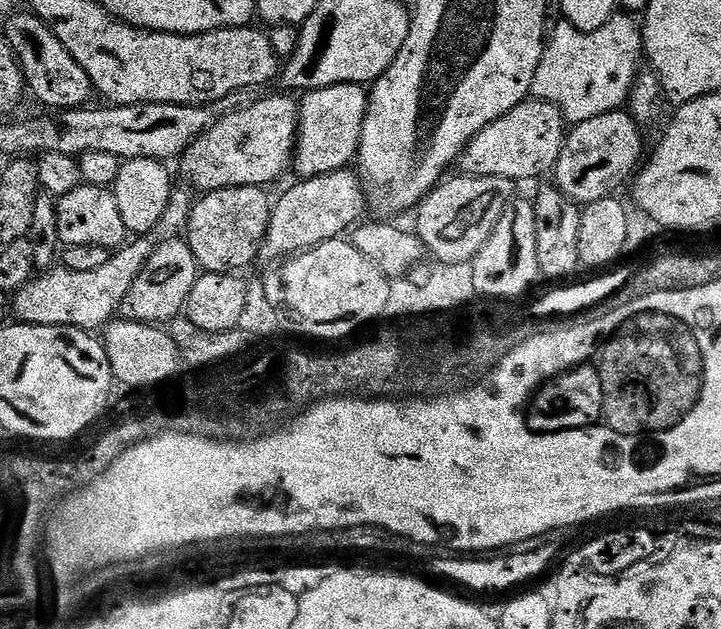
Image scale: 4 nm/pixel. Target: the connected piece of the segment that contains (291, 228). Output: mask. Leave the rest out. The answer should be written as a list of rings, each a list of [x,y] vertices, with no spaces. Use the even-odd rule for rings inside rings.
[[[341,170],[325,176],[304,178],[299,182],[301,184],[294,185],[289,192],[282,193],[280,201],[275,201],[268,232],[260,248],[263,259],[276,262],[316,248],[327,240],[343,237],[344,231],[348,232],[361,219],[359,216],[364,212],[364,200],[366,204],[366,188],[355,171]]]

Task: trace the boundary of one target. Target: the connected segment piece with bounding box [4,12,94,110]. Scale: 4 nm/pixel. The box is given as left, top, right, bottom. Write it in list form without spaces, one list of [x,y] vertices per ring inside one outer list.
[[[22,13],[15,15],[14,24],[4,29],[4,35],[21,65],[29,91],[50,110],[79,109],[87,105],[94,92],[89,75],[40,17]]]

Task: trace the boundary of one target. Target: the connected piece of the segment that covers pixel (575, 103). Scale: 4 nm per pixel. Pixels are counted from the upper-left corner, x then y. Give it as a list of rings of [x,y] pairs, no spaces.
[[[617,14],[593,32],[583,32],[567,22],[560,22],[556,29],[553,27],[544,46],[544,57],[540,59],[540,65],[534,74],[531,95],[535,99],[553,104],[563,112],[565,121],[573,125],[607,112],[614,112],[616,109],[623,109],[629,103],[632,87],[636,85],[637,75],[642,68],[640,60],[642,64],[644,56],[641,25],[632,24],[631,19],[633,20],[631,15]]]

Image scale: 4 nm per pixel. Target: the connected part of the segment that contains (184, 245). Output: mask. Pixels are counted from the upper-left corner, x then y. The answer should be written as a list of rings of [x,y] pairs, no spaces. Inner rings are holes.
[[[172,238],[172,248],[164,248],[164,252],[153,251],[152,259],[141,270],[140,277],[123,302],[123,315],[143,324],[163,325],[163,320],[172,320],[179,312],[181,315],[185,311],[197,275],[198,265],[187,239]]]

